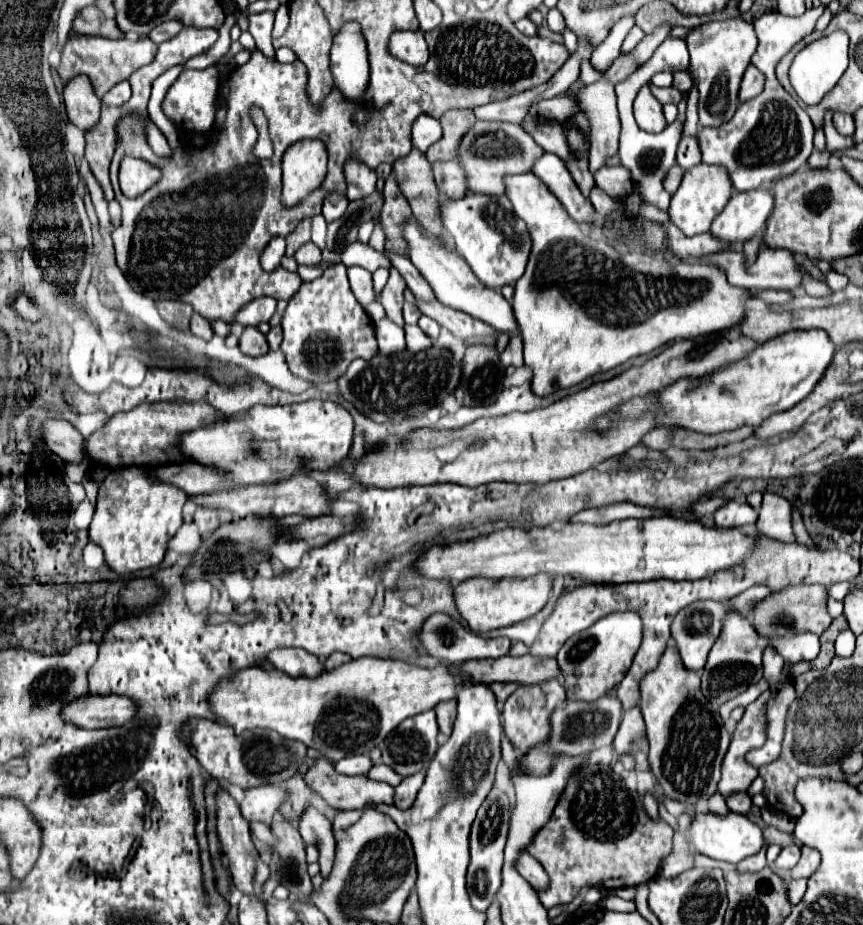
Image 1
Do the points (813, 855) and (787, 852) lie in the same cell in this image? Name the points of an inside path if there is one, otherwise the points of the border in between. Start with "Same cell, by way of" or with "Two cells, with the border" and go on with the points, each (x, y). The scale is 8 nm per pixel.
Two cells, with the border (787, 876), (800, 860), (800, 847)

